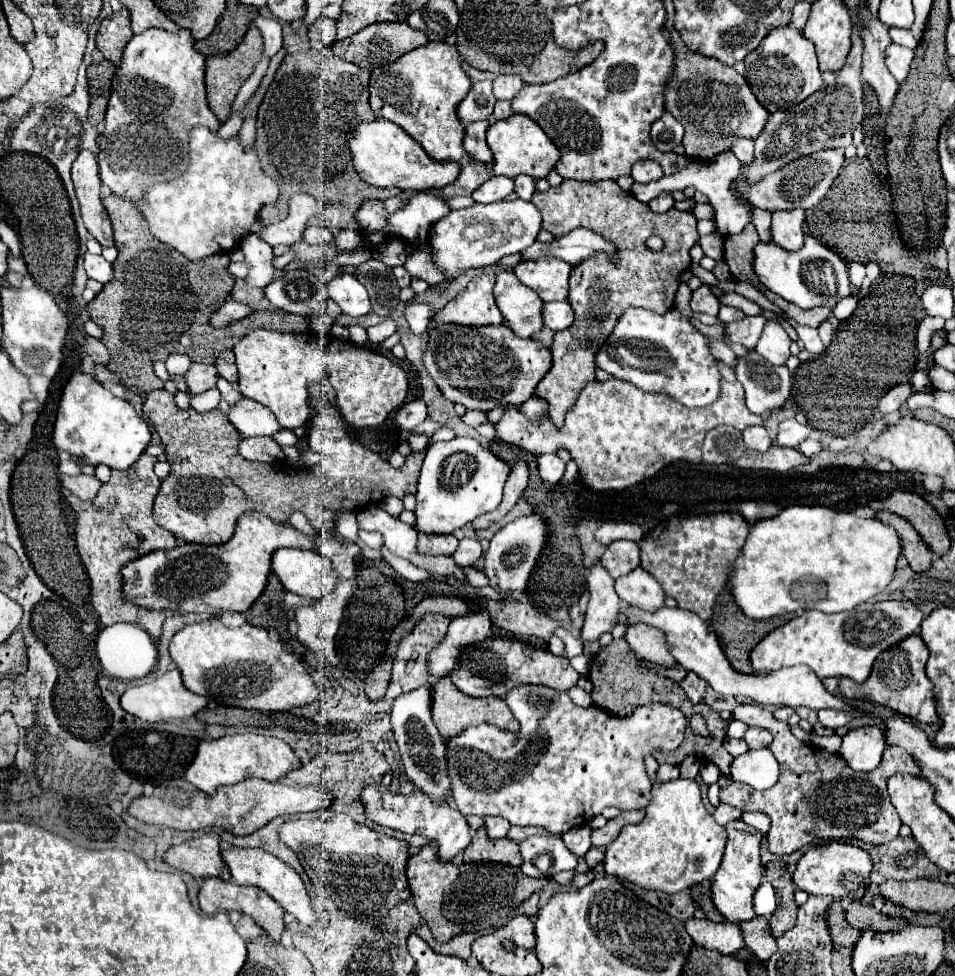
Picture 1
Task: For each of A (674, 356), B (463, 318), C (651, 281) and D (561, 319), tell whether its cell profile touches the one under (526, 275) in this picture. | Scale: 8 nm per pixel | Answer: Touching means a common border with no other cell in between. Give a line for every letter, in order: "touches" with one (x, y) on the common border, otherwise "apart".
A: apart
B: apart
C: touches (568, 283)
D: touches (555, 301)

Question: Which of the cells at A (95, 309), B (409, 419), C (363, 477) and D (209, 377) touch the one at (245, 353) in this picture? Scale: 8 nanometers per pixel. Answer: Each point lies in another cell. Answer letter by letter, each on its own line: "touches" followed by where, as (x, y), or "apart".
A: touches (270, 329)
B: touches (398, 407)
C: touches (339, 412)
D: apart

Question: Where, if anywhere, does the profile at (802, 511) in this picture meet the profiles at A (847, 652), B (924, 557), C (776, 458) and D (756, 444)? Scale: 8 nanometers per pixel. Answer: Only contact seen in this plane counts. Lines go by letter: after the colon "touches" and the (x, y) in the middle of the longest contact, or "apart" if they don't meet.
A: touches (831, 612)
B: touches (894, 530)
C: apart
D: apart

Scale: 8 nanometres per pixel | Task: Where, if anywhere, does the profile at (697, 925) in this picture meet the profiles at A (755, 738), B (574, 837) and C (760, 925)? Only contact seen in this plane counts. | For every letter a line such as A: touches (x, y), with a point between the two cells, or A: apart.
A: apart
B: apart
C: touches (742, 936)

